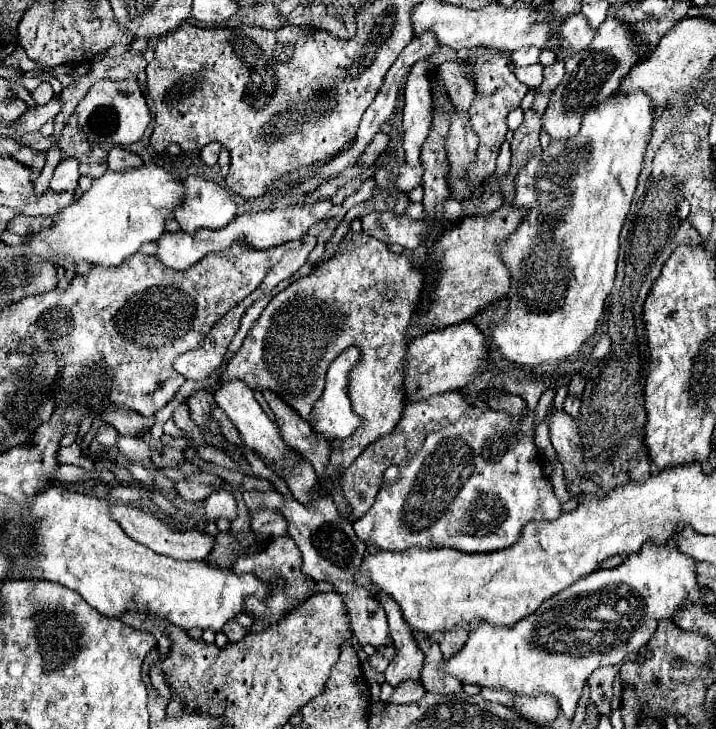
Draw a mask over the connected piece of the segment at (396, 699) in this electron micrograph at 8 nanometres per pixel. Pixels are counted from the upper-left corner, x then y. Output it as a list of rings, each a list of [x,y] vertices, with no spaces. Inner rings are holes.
[[[409,679],[409,681],[403,681],[399,687],[395,687],[395,691],[393,691],[389,703],[401,703],[401,705],[407,705],[407,703],[419,701],[423,695],[425,695],[423,685]]]

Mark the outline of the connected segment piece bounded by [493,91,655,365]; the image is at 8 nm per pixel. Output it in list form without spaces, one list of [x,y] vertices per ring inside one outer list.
[[[635,91],[629,95],[619,96],[613,95],[611,99],[603,101],[595,107],[588,109],[582,117],[579,133],[573,139],[567,141],[553,141],[547,149],[543,149],[541,155],[533,155],[527,165],[519,171],[517,179],[515,179],[515,199],[513,205],[517,207],[529,207],[529,215],[523,219],[523,223],[519,225],[519,229],[507,237],[505,243],[501,243],[501,257],[505,261],[505,265],[511,271],[511,291],[507,295],[509,299],[509,313],[505,315],[505,319],[499,325],[493,325],[493,343],[499,347],[501,355],[507,361],[513,361],[517,365],[539,365],[539,363],[553,363],[559,359],[565,359],[569,355],[573,355],[593,333],[597,327],[597,321],[603,313],[603,303],[613,287],[615,281],[615,267],[617,267],[617,251],[619,251],[619,233],[625,221],[625,215],[629,211],[629,201],[633,199],[633,191],[637,187],[637,177],[641,173],[641,165],[643,165],[643,155],[647,149],[647,143],[651,139],[651,131],[653,131],[653,106],[651,100],[642,91]]]

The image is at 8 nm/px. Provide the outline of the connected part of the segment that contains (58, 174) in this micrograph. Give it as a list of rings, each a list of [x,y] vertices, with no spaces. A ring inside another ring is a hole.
[[[73,157],[63,159],[53,173],[51,189],[53,191],[75,191],[77,179],[79,179],[79,161]]]

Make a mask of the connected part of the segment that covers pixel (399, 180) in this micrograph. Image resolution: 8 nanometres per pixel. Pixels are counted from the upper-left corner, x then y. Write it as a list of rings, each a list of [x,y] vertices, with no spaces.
[[[403,165],[399,169],[401,173],[393,177],[393,183],[401,189],[401,191],[411,191],[413,187],[417,187],[421,183],[421,175],[423,175],[423,167],[411,167],[411,165]]]

